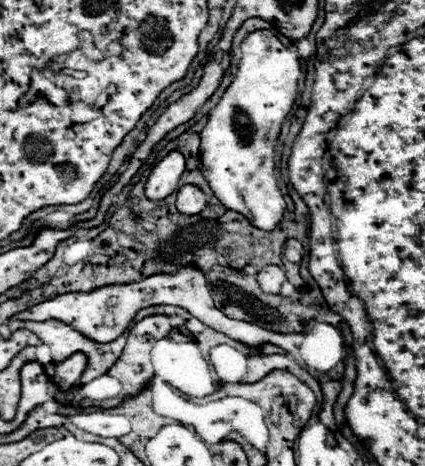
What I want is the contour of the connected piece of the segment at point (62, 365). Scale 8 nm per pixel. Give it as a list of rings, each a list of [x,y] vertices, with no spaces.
[[[74,352],[72,356],[68,356],[66,360],[62,360],[62,362],[56,364],[56,370],[54,370],[54,378],[52,380],[62,390],[68,390],[70,386],[80,384],[80,376],[82,376],[86,364],[88,364],[88,356],[84,352]]]

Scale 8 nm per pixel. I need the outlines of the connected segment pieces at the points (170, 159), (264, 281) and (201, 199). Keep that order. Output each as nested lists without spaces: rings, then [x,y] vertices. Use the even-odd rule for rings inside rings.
[[[178,150],[166,154],[150,172],[150,178],[146,182],[146,196],[150,200],[162,200],[168,194],[176,192],[184,170],[186,170],[186,158]]]
[[[268,264],[258,272],[258,284],[268,294],[278,294],[284,282],[286,282],[286,272],[280,266]]]
[[[184,184],[180,190],[178,190],[178,200],[176,200],[176,208],[182,212],[182,214],[198,214],[202,212],[206,206],[206,194],[194,186],[194,184]]]

